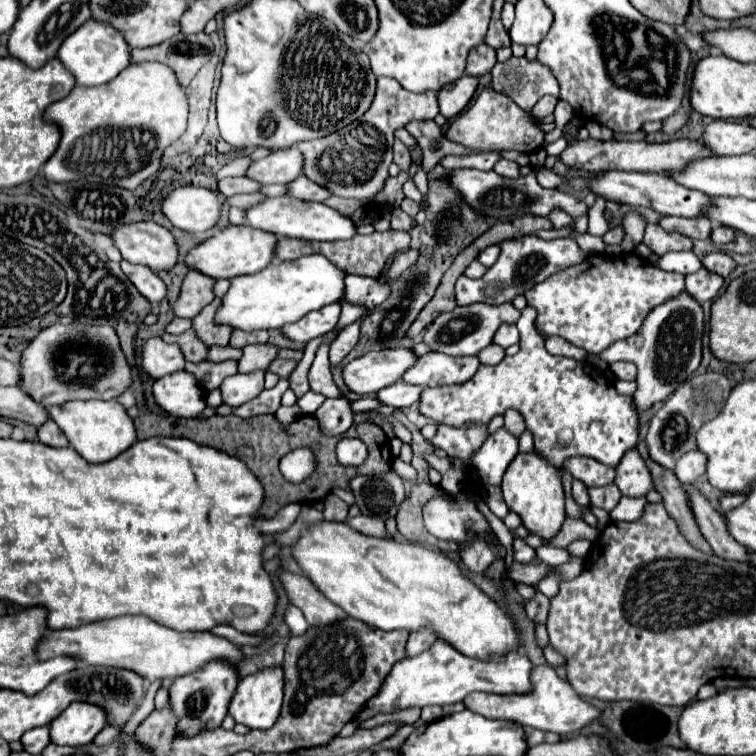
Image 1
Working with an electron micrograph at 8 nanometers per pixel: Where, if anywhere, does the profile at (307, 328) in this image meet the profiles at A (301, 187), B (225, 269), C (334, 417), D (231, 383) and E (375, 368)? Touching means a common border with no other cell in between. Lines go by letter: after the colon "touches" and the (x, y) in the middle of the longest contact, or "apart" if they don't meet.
A: apart
B: apart
C: apart
D: apart
E: apart

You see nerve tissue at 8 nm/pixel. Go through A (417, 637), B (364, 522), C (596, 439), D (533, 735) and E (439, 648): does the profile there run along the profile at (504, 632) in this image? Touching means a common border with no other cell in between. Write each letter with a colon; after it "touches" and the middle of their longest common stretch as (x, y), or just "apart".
A: touches (427, 627)
B: touches (363, 533)
C: apart
D: apart
E: touches (475, 656)

